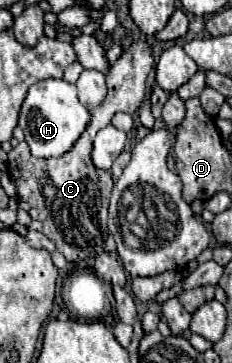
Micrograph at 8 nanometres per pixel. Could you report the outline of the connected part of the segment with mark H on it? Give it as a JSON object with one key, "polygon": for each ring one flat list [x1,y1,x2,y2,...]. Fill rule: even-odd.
{"polygon":[[45,79,35,83,21,107,19,127,25,133,25,141,31,147,31,155,35,157,57,157,67,153,79,135,85,131,91,113,79,103,77,87,63,79],[49,103,49,107,47,107]]}

